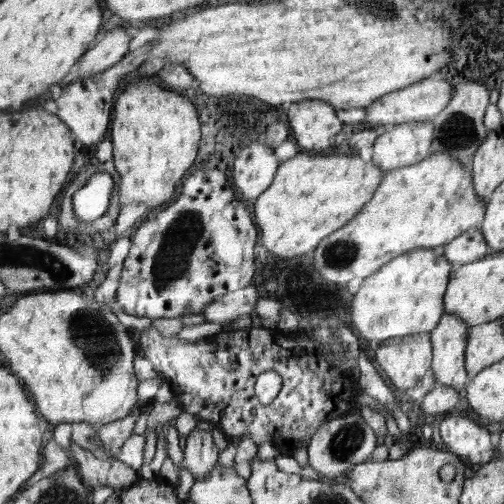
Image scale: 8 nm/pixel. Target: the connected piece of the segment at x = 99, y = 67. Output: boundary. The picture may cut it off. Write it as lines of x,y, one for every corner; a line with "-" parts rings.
125,28
109,30
109,34
105,34
89,52
85,53
85,58
81,58
77,78
95,76
113,68
130,53
131,40
133,38

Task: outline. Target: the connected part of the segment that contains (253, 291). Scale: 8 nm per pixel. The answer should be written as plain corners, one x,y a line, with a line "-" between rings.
250,286
218,297
203,311
203,316
209,323
219,323
221,326
225,322
230,324
241,316
250,317
253,312
255,313
259,300
259,288

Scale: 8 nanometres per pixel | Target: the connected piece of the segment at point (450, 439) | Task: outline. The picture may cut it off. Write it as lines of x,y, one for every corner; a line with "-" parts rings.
441,416
439,423
440,440
443,448
455,454
468,466
483,466
491,462
489,432
466,416

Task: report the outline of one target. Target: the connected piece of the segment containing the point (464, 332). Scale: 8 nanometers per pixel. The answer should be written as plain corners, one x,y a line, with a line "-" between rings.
444,314
429,332
432,342
431,376
436,385
455,388
457,392
468,383
464,353
468,341
468,326
451,314

